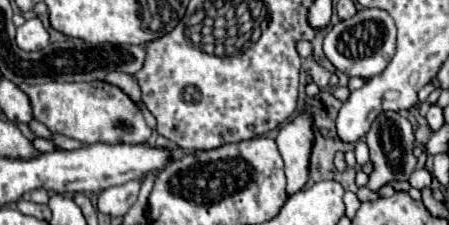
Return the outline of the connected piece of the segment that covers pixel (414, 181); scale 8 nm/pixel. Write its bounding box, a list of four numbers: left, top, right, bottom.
[409,168,433,190]

